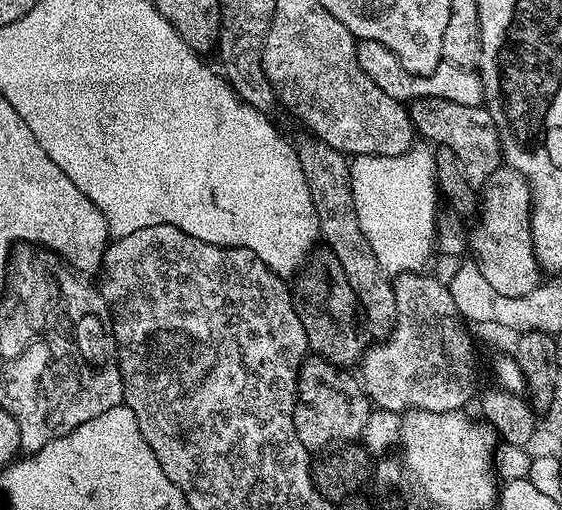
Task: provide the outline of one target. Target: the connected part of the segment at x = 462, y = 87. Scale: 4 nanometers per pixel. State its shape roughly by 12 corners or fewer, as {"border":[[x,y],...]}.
{"border":[[359,40],[368,79],[409,103],[439,97],[483,104],[482,78],[443,63],[412,75],[379,41]]}

